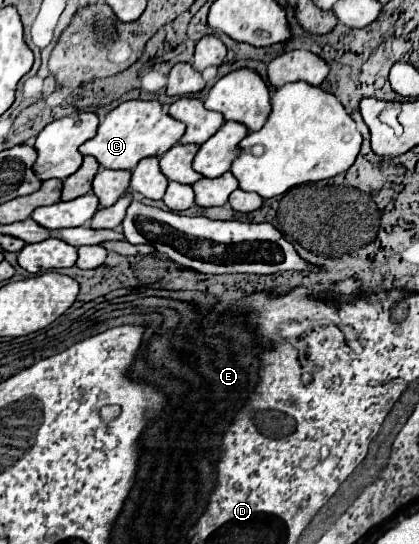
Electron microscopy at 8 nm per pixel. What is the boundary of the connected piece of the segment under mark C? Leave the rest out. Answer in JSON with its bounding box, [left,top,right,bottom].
[81,100,185,170]

